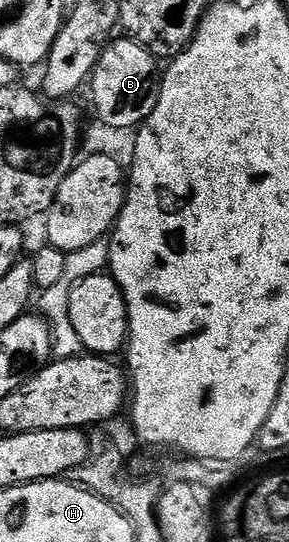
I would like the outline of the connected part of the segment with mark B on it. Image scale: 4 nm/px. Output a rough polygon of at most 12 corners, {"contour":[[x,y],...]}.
{"contour":[[112,40],[89,78],[111,129],[157,107],[161,65],[144,45]]}

